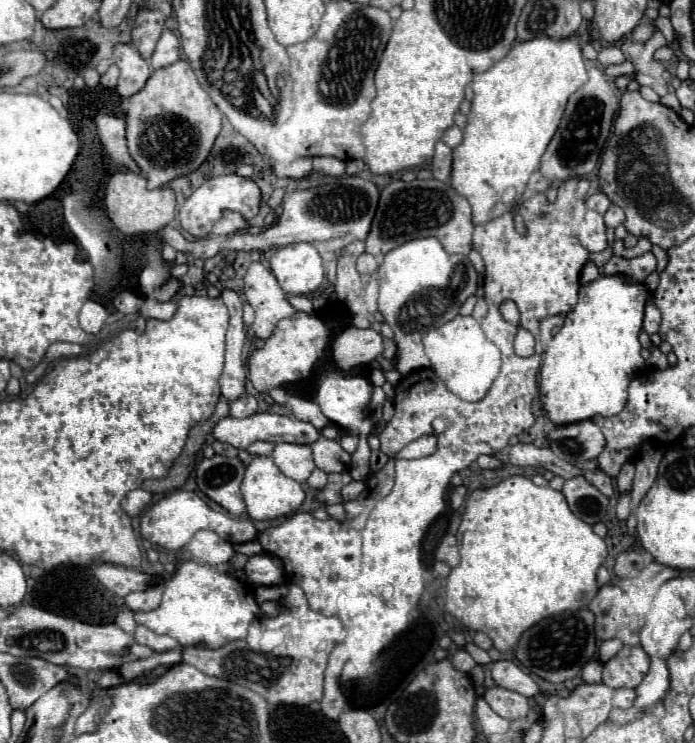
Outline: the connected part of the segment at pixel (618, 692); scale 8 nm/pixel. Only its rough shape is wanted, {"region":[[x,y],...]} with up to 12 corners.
{"region":[[615,689],[613,707],[629,709],[635,703],[633,689]]}

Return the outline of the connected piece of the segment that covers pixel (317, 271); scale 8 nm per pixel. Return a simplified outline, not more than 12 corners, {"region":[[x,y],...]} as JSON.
{"region":[[311,243],[279,247],[271,269],[285,293],[311,293],[323,261]]}

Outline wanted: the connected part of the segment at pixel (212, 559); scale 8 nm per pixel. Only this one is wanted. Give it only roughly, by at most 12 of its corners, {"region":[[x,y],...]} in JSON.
{"region":[[215,531],[195,533],[187,551],[207,565],[227,563],[233,545]]}

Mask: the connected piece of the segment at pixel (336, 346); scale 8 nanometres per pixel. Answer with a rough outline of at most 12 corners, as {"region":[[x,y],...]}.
{"region":[[351,325],[333,341],[339,371],[383,353],[383,337]]}

